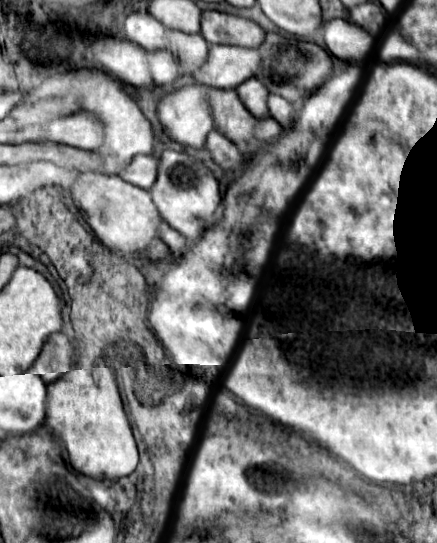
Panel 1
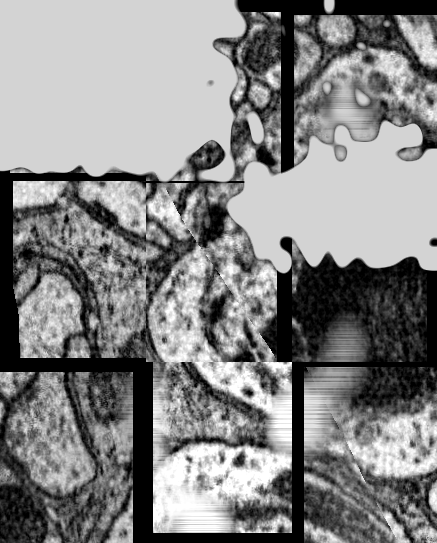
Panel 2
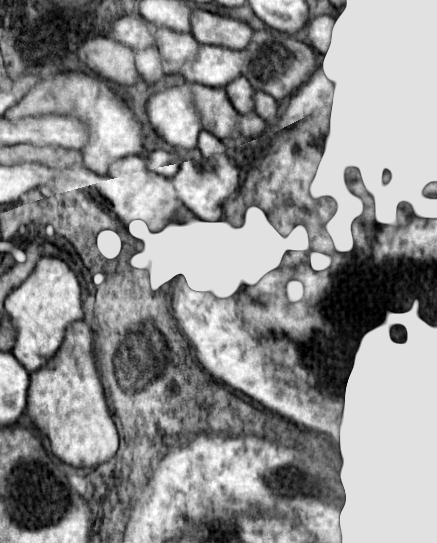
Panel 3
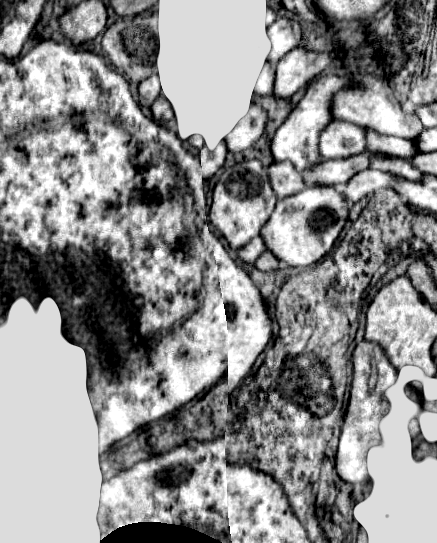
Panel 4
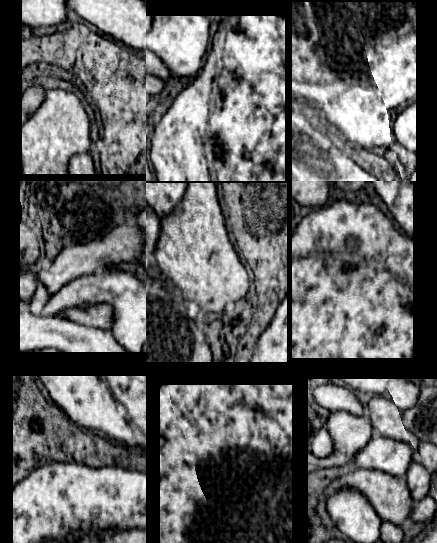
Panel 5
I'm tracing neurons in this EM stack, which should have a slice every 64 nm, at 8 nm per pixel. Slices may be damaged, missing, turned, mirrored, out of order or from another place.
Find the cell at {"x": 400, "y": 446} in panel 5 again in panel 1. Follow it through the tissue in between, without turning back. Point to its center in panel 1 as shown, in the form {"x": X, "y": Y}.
{"x": 228, "y": 67}

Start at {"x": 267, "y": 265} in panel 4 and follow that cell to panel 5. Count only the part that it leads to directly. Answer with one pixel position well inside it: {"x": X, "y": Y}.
{"x": 152, "y": 86}

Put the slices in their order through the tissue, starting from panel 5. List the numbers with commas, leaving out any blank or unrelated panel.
5, 2, 3, 1, 4

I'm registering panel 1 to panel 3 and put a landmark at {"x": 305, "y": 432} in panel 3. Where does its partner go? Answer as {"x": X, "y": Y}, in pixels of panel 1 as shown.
{"x": 290, "y": 429}

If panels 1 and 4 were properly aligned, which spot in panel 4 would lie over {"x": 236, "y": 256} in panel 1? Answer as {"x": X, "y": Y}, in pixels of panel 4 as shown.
{"x": 198, "y": 234}

